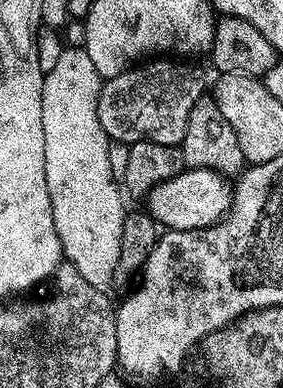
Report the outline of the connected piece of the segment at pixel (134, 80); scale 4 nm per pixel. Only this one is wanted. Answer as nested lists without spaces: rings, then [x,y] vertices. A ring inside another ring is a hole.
[[[155,57],[142,65],[132,66],[117,77],[106,80],[99,88],[97,117],[101,121],[101,129],[106,133],[108,140],[116,144],[119,142],[123,143],[122,145],[130,145],[148,139],[161,145],[179,147],[185,137],[185,129],[189,125],[189,113],[196,101],[204,98],[205,95],[202,73],[187,63],[190,62],[180,61],[175,57]]]

